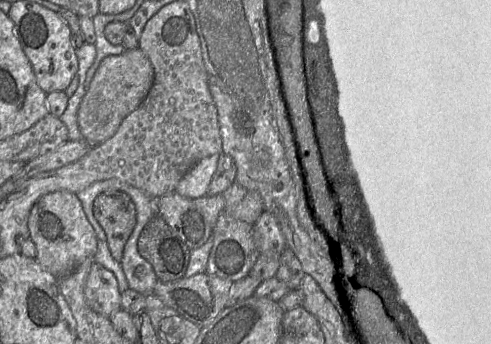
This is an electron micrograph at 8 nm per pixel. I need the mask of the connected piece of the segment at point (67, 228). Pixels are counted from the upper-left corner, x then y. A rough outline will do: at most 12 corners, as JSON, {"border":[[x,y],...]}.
{"border":[[69,191],[39,198],[28,229],[57,279],[93,258],[97,238]]}

